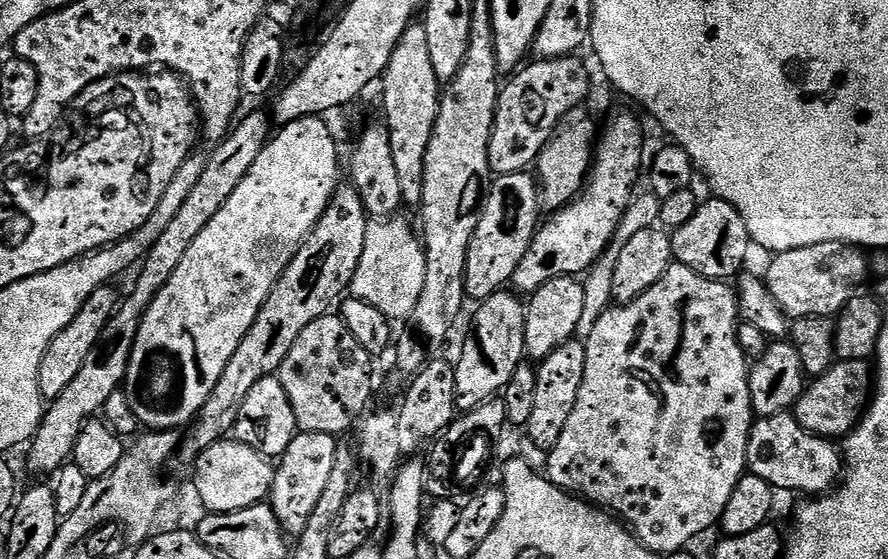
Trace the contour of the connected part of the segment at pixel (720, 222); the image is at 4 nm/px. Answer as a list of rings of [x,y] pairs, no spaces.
[[[708,198],[697,207],[694,218],[671,233],[672,254],[675,263],[694,270],[708,280],[731,281],[745,267],[744,259],[750,249],[750,237],[740,211],[730,202]]]

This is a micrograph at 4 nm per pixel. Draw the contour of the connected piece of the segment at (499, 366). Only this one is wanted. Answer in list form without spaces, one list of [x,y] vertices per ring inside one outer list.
[[[501,290],[477,303],[468,334],[462,346],[462,354],[454,364],[455,405],[459,411],[468,411],[495,397],[503,391],[514,370],[524,356],[524,304],[511,291]]]

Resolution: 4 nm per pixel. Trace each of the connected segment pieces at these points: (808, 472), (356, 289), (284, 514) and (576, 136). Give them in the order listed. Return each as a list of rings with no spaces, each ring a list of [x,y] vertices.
[[[781,410],[775,416],[760,418],[753,423],[746,446],[746,458],[748,459],[746,468],[751,475],[771,484],[773,489],[780,491],[781,488],[784,492],[805,492],[805,497],[816,498],[833,491],[842,476],[842,454],[837,445],[835,448],[832,444],[835,443],[831,439],[807,432],[796,421],[791,411]]]
[[[376,218],[366,230],[362,256],[350,285],[355,299],[366,302],[389,318],[403,318],[410,314],[422,292],[424,281],[424,250],[412,228],[401,218]]]
[[[299,431],[279,459],[273,471],[269,501],[276,519],[289,537],[297,538],[306,528],[308,518],[318,504],[327,483],[337,443],[337,439],[332,435]]]
[[[577,110],[565,119],[549,138],[534,163],[534,176],[538,181],[539,203],[548,210],[562,208],[580,195],[587,179],[588,169],[592,166],[594,155],[594,128],[592,120]]]

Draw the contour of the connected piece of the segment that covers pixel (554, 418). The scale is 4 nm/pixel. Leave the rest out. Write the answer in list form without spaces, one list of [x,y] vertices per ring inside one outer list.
[[[573,338],[555,348],[550,355],[539,361],[535,369],[536,385],[533,394],[533,409],[526,425],[526,436],[534,442],[534,446],[550,450],[562,438],[562,430],[566,426],[566,418],[570,418],[570,410],[574,410],[574,402],[578,398],[578,386],[582,386],[582,374],[586,366],[586,350],[584,340]]]

